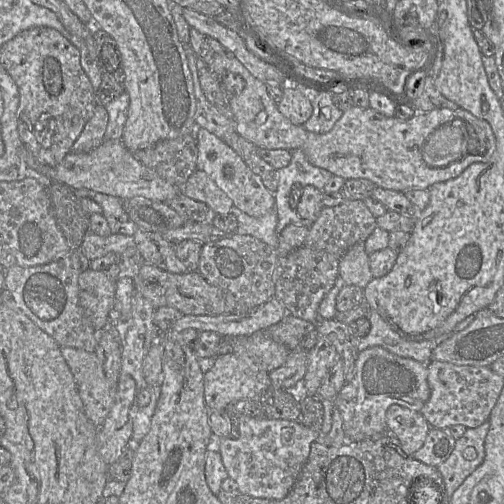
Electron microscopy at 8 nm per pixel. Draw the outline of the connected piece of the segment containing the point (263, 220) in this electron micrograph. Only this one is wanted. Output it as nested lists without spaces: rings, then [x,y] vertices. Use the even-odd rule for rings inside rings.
[[[276,203],[271,211],[261,217],[249,216],[235,206],[231,208],[231,213],[238,219],[237,234],[253,236],[272,248],[277,249],[279,239],[276,232],[278,222]]]

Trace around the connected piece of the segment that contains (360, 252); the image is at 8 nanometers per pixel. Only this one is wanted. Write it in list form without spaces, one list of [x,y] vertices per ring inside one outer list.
[[[364,243],[355,244],[339,258],[339,280],[345,285],[364,289],[372,278]]]

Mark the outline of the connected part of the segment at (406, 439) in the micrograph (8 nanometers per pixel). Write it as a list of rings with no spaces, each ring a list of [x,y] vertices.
[[[391,405],[386,412],[387,432],[395,436],[401,448],[408,455],[414,455],[425,443],[429,430],[428,421],[421,412],[413,411],[400,405]]]

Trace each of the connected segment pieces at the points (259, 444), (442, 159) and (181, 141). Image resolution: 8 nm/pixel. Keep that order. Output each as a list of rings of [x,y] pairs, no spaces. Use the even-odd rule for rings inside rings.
[[[246,415],[240,416],[238,430],[239,436],[236,439],[216,438],[228,477],[236,482],[240,494],[275,500],[288,495],[308,460],[312,443],[322,437],[320,432],[299,421]]]
[[[455,119],[435,129],[425,141],[422,148],[423,160],[429,166],[443,167],[458,159],[467,151],[465,140],[469,141],[467,123]]]
[[[195,132],[159,141],[149,148],[132,153],[144,166],[155,170],[160,177],[177,187],[182,187],[197,170]]]

